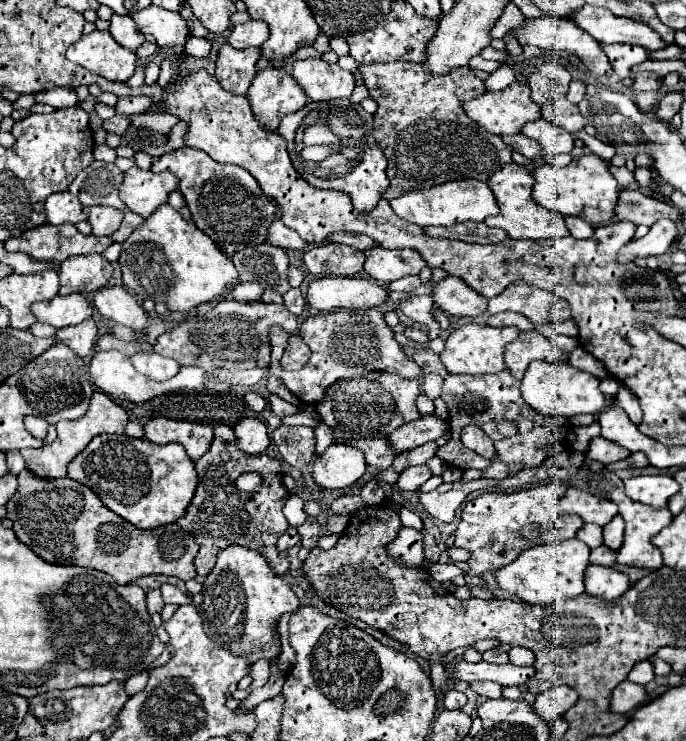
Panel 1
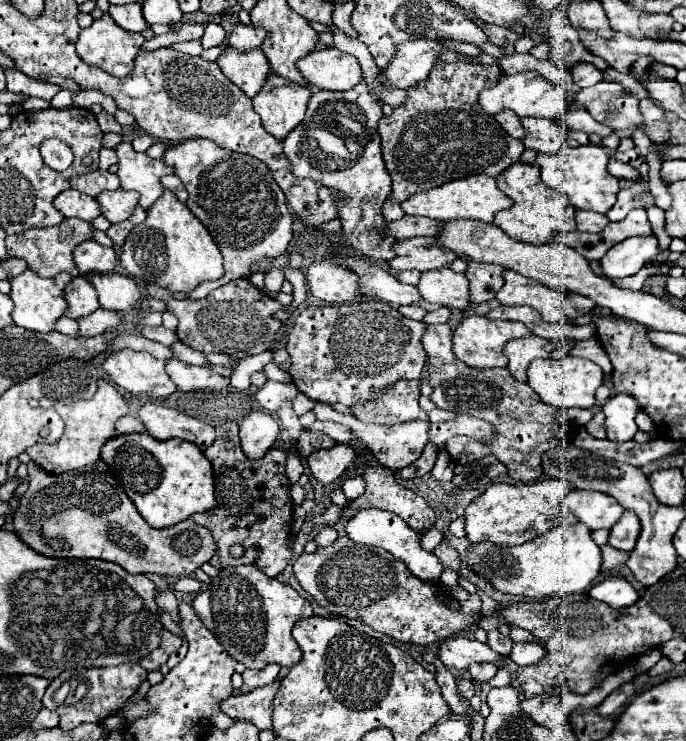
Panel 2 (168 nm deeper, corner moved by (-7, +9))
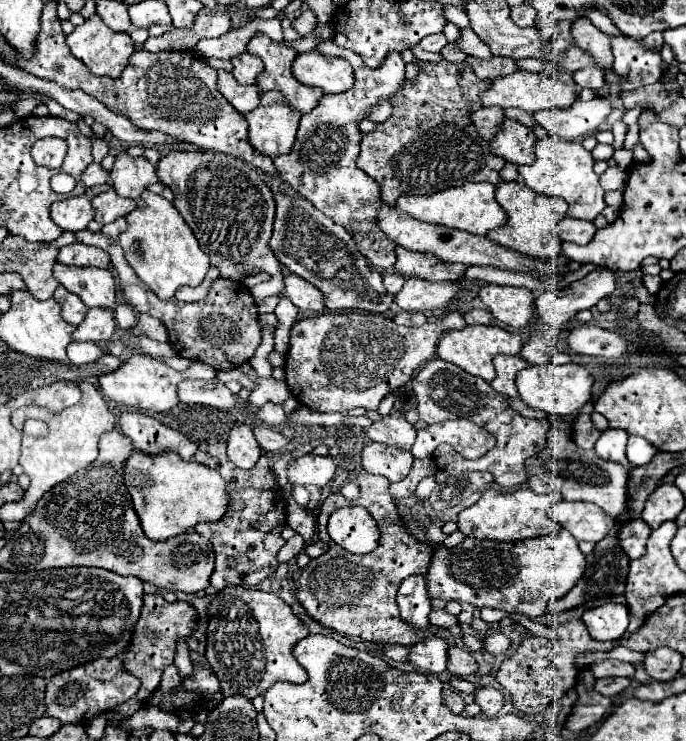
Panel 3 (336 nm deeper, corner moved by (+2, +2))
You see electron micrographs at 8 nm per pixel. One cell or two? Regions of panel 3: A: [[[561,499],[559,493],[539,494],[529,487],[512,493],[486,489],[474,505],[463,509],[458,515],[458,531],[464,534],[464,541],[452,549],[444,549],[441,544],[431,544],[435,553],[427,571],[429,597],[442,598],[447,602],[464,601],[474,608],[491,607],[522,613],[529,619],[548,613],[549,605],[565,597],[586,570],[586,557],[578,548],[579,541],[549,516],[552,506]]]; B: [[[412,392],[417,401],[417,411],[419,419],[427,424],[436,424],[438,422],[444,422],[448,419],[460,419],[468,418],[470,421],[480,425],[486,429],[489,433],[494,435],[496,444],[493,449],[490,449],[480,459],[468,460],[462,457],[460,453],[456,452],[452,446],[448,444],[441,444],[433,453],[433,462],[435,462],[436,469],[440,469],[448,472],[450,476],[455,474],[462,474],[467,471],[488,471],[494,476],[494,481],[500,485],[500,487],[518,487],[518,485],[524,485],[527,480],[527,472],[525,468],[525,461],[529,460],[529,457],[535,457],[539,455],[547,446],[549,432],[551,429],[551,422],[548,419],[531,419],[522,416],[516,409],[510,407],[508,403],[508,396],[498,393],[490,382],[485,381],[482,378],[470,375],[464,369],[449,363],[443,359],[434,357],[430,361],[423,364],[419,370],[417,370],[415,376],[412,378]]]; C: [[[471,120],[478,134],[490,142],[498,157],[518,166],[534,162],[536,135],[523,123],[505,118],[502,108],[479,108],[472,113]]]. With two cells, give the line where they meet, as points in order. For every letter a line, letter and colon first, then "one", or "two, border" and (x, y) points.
A: two, border (561, 529), (552, 534), (514, 541), (478, 539), (470, 536), (464, 538)
B: one
C: two, border (505, 118), (494, 136), (488, 141)

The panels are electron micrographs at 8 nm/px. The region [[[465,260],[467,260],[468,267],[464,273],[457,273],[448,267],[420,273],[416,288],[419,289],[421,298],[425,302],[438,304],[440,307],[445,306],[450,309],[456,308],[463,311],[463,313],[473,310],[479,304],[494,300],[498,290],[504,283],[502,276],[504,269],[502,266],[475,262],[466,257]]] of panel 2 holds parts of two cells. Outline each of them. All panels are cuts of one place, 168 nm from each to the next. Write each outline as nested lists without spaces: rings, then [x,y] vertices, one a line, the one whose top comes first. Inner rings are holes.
[[[466,257],[465,260],[468,263],[467,271],[464,274],[469,282],[470,304],[463,310],[463,313],[473,310],[479,304],[494,300],[504,283],[502,266],[475,262]]]
[[[448,267],[420,273],[416,288],[425,302],[438,304],[440,307],[463,311],[470,304],[467,277]]]

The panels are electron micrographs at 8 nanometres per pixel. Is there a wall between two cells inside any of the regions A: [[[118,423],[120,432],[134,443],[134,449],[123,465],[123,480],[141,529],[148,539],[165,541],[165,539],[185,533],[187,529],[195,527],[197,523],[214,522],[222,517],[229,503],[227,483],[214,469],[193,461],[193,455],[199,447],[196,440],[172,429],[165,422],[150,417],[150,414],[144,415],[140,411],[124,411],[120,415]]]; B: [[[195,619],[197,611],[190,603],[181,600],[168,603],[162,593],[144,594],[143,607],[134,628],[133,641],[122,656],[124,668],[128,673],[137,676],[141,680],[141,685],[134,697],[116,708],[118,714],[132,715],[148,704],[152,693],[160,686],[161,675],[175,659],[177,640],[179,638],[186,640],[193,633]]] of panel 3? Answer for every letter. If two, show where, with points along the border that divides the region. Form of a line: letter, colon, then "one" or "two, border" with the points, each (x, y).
A: two, border (134, 448), (151, 454), (168, 450), (177, 452), (185, 460), (192, 460)
B: one

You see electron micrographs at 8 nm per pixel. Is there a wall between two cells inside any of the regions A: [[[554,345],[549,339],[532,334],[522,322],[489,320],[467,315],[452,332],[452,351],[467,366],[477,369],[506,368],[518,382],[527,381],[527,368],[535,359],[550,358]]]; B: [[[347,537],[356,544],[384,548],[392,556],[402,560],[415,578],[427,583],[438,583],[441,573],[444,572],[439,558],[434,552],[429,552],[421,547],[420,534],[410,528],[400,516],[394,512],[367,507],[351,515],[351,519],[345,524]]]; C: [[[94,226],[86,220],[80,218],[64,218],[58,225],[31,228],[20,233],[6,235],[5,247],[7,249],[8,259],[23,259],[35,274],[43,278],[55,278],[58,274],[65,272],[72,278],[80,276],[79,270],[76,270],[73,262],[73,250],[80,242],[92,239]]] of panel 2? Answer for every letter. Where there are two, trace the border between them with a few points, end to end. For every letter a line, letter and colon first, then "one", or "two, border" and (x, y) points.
A: two, border (532, 334), (509, 339), (504, 344), (503, 353), (507, 359), (506, 366)
B: one
C: one

